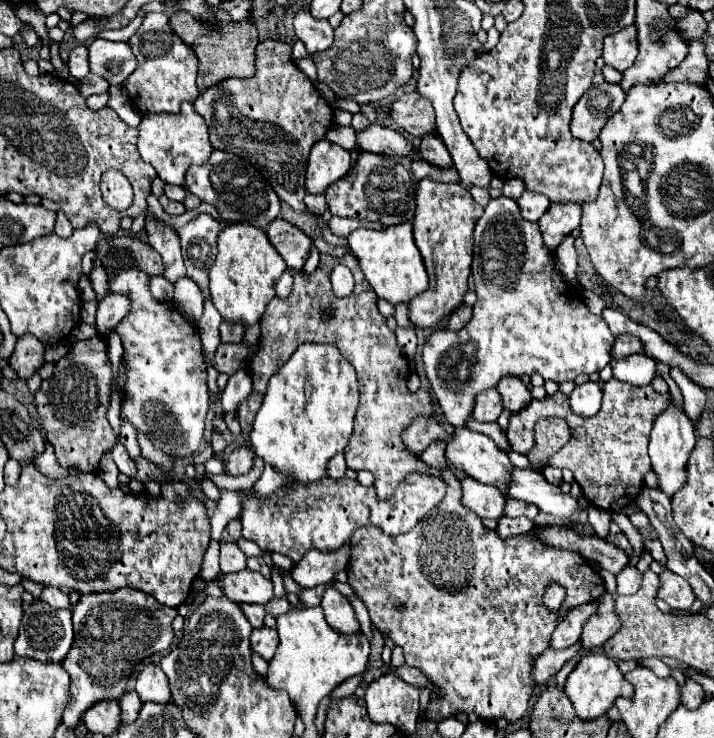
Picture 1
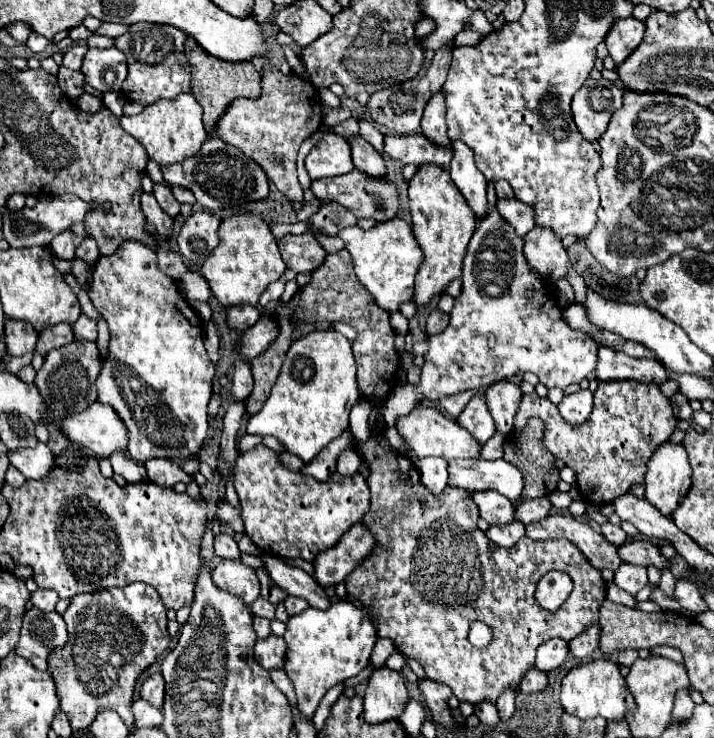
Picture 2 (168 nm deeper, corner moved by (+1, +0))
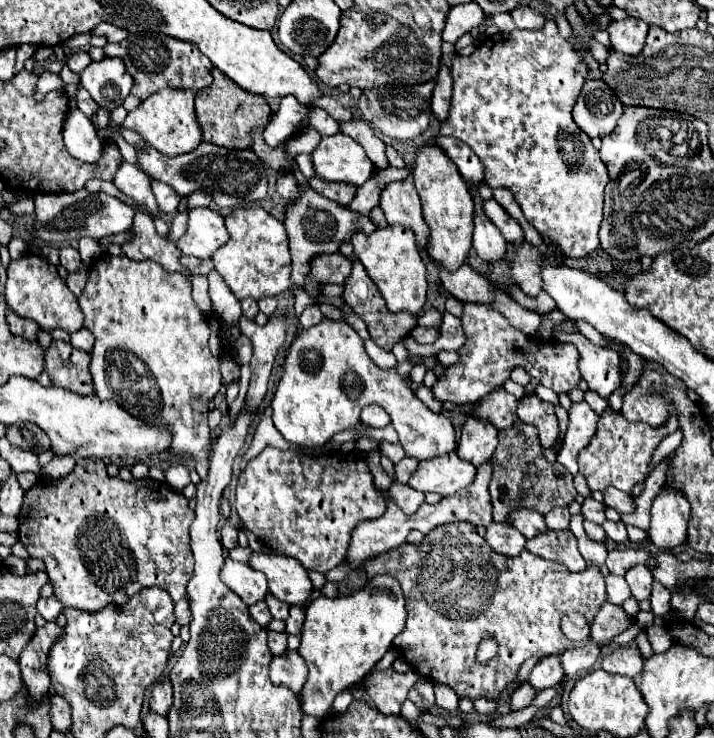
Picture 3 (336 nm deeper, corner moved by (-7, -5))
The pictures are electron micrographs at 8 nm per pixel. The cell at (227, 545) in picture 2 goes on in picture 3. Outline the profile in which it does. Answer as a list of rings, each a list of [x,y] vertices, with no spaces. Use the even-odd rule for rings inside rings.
[[[223,522],[223,526],[221,526],[221,544],[225,548],[235,548],[237,546],[237,528],[229,522]]]

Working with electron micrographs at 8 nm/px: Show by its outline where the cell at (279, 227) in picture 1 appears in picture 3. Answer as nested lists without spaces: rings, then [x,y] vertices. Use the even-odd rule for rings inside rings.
[[[325,254],[311,260],[311,276],[319,284],[343,284],[351,274],[353,262],[343,254]]]

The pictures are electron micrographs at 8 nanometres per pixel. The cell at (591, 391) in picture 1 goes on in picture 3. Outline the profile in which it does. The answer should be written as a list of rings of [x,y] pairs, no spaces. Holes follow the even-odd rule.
[[[587,402],[573,404],[569,410],[569,428],[563,440],[563,454],[557,454],[557,462],[571,474],[577,474],[577,454],[591,442],[597,430],[597,420],[599,416]]]

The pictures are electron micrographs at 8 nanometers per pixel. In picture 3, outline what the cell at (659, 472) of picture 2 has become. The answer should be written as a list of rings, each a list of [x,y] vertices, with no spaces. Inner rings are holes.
[[[663,486],[651,508],[649,540],[659,550],[673,550],[687,542],[689,502],[679,490]]]

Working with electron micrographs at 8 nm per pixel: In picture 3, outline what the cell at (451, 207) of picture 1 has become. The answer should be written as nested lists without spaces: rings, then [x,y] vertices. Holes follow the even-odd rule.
[[[425,144],[413,160],[413,186],[421,198],[423,216],[427,226],[431,228],[429,238],[429,254],[439,260],[449,270],[457,270],[471,250],[471,236],[473,236],[473,196],[469,184],[459,176],[453,160],[445,156],[445,152],[437,144]]]

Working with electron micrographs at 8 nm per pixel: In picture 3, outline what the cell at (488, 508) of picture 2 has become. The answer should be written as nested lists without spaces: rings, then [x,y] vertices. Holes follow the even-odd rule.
[[[521,508],[521,510],[513,510],[511,512],[511,524],[527,538],[531,540],[531,536],[537,536],[539,532],[547,532],[547,524],[543,520],[543,516],[535,510],[527,510],[527,508]]]

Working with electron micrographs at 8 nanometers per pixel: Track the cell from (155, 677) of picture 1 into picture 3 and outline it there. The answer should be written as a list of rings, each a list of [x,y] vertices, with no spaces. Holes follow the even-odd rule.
[[[163,680],[163,682],[155,684],[155,688],[151,692],[151,702],[149,702],[151,712],[157,712],[161,716],[167,716],[171,704],[173,704],[173,688],[171,688],[171,682],[169,680]]]

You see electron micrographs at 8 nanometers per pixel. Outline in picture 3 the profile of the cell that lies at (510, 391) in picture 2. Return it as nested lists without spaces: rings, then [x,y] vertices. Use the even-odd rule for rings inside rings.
[[[503,388],[493,390],[487,398],[483,398],[473,410],[471,414],[491,422],[497,430],[505,430],[511,428],[511,424],[517,418],[517,398],[509,392],[505,392]]]

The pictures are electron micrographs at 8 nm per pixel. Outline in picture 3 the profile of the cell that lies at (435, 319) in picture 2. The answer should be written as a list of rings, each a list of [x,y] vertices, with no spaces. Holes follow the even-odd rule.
[[[417,326],[417,328],[411,330],[409,336],[413,336],[413,340],[419,342],[419,344],[433,344],[433,342],[437,340],[437,336],[439,336],[439,330],[437,330],[437,328],[423,328],[423,326]]]

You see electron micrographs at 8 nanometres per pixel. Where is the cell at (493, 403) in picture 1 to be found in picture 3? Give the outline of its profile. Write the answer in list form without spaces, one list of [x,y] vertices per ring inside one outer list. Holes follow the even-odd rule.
[[[471,416],[461,430],[457,454],[459,458],[471,462],[477,468],[493,456],[497,444],[499,444],[497,428],[487,420]]]

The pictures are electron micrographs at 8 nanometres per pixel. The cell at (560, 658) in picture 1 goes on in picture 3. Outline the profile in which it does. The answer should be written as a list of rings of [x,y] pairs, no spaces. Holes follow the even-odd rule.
[[[527,682],[519,684],[519,686],[513,690],[511,698],[509,698],[511,710],[521,710],[521,708],[529,706],[529,704],[533,702],[533,698],[535,698],[535,688],[531,688]]]

